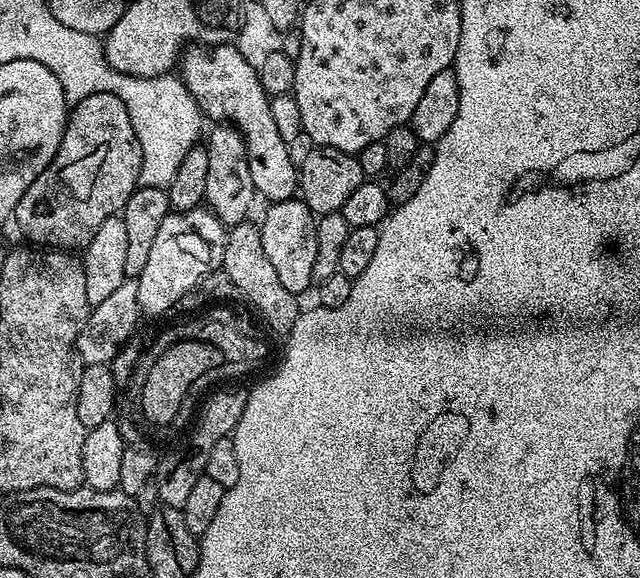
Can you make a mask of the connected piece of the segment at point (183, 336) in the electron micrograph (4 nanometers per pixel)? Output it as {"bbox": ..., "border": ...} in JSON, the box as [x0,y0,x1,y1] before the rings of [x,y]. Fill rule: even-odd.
{"bbox":[125,306,268,400],"border":[[[212,306],[200,313],[191,315],[186,322],[178,322],[160,331],[152,340],[148,342],[139,354],[136,364],[133,366],[132,374],[125,386],[126,393],[132,400],[139,397],[139,391],[146,382],[146,377],[150,372],[154,362],[158,360],[167,348],[182,340],[206,341],[215,346],[220,351],[221,359],[232,364],[246,364],[248,362],[260,361],[268,352],[267,346],[260,340],[256,340],[248,334],[239,324],[235,314],[228,309],[228,306]]]}

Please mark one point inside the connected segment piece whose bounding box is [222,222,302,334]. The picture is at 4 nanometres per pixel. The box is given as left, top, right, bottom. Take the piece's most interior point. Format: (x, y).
(253, 274)

